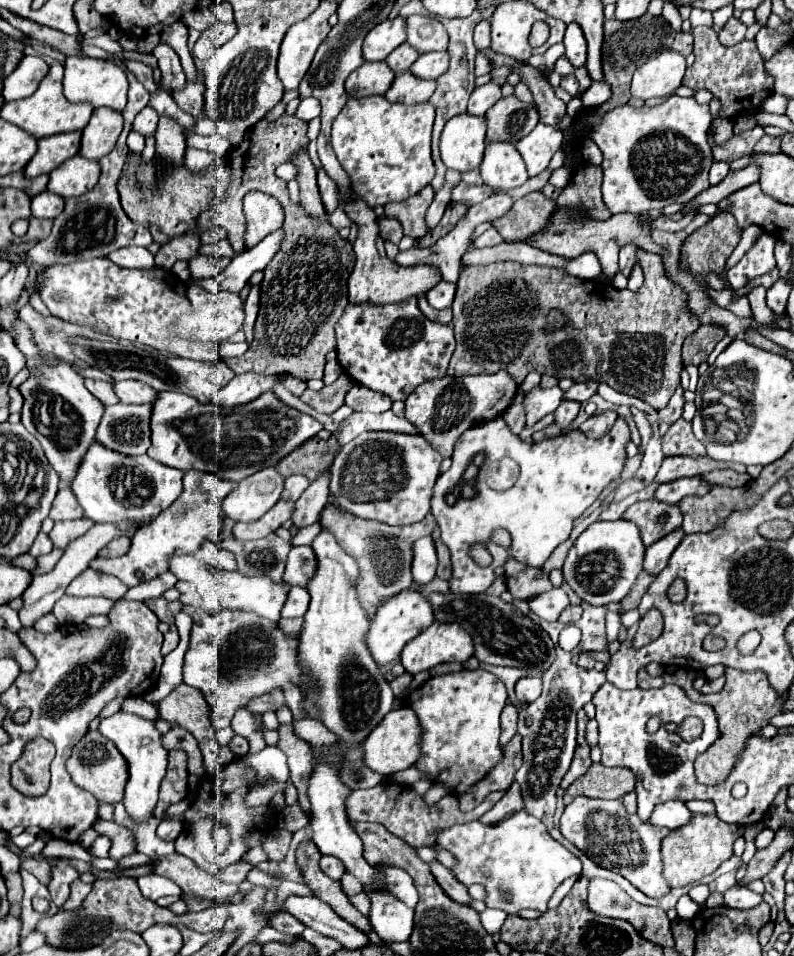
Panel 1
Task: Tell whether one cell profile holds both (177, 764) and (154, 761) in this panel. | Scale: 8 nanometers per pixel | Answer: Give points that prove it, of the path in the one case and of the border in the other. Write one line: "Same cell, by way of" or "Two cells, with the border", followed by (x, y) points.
Two cells, with the border (154, 817), (154, 811), (157, 807), (158, 802), (158, 793), (160, 790), (160, 785), (166, 774), (168, 764), (168, 753)

